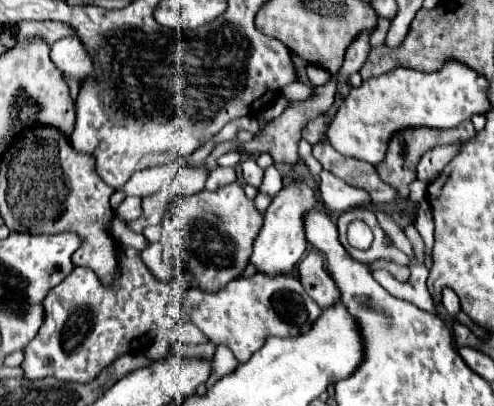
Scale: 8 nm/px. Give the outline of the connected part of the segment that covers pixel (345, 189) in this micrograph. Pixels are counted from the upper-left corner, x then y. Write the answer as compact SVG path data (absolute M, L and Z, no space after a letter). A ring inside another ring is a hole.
M328 171L320 173L320 195L324 201L326 213L342 213L346 209L354 209L354 205L368 207L372 201L364 189L350 187Z

